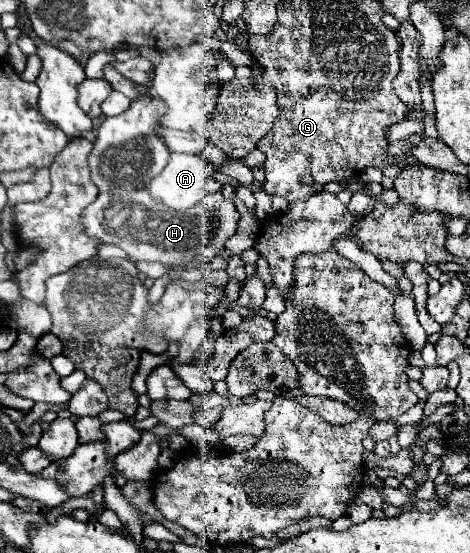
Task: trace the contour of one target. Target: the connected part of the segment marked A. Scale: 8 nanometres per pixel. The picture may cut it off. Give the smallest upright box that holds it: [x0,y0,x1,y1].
[148,152,222,210]

